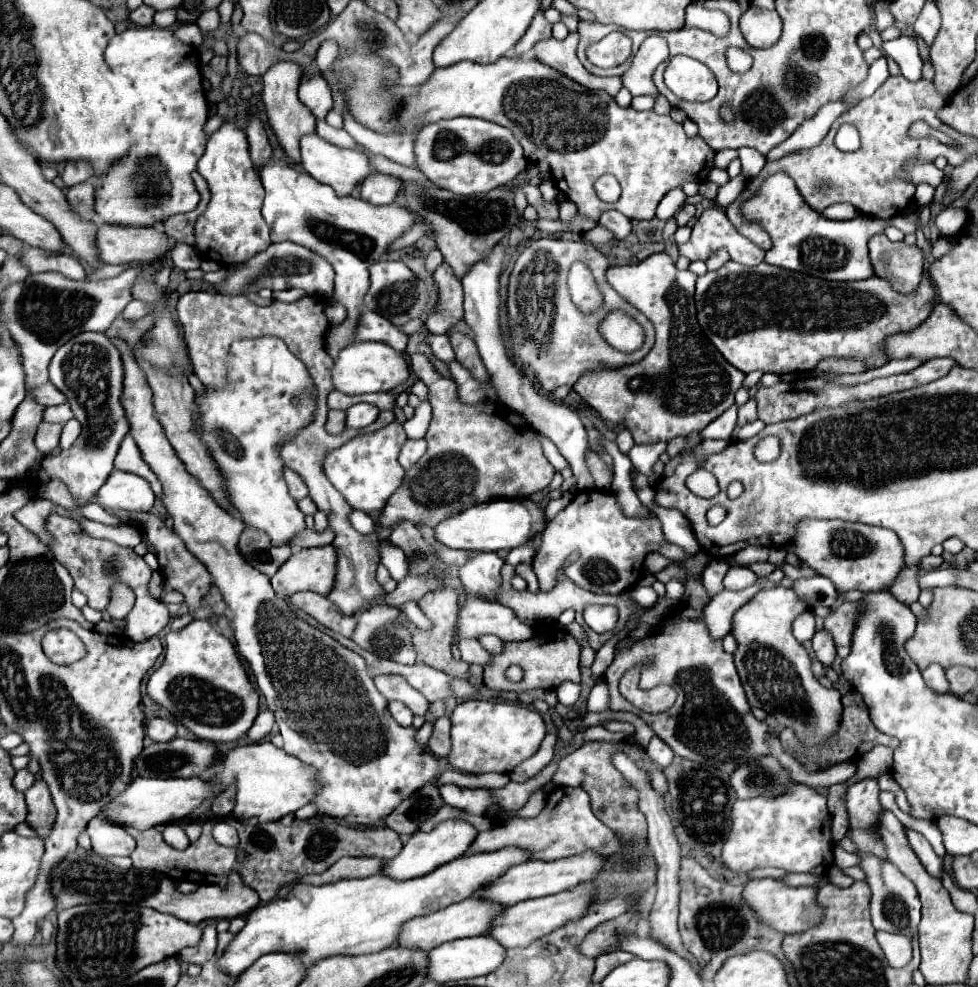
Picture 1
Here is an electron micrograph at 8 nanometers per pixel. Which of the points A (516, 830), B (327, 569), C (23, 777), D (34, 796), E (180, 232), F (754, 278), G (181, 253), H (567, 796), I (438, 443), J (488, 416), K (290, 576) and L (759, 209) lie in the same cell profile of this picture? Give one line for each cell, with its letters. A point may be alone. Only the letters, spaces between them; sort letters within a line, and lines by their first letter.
A H
B K
C
D
E
F
G
I J
L

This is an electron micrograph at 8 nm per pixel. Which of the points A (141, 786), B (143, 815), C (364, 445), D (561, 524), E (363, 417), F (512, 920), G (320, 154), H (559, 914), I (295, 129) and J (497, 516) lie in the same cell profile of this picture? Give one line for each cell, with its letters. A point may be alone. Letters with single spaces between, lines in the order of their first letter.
A B
C
D
E
F H
G
I
J

